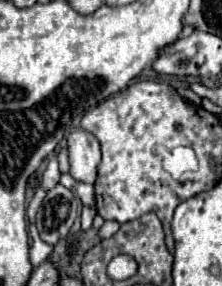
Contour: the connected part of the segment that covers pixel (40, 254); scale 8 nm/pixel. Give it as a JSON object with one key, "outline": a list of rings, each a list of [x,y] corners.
{"outline":[[[30,224],[30,234],[32,234],[32,240],[34,240],[32,242],[32,248],[30,248],[30,262],[32,262],[34,268],[38,268],[52,254],[54,248],[38,238],[38,232],[36,232],[36,226],[34,224]]]}

